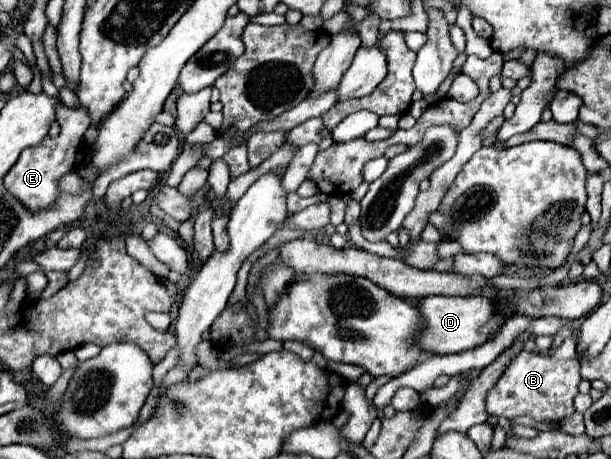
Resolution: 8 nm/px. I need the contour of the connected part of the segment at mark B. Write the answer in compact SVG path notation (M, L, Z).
M572 337L564 339L562 345L550 349L548 353L522 351L504 371L496 387L488 391L486 411L488 415L506 417L506 419L528 415L528 417L534 417L536 421L558 423L562 417L568 417L576 411L574 397L578 393L580 379L582 379L580 359L576 353L576 339Z

